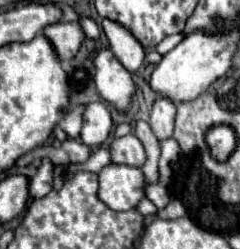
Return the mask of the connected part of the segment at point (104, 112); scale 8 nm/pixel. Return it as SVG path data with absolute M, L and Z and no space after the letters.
M88 103L84 107L84 125L80 133L82 143L88 147L104 145L110 137L110 131L112 131L112 119L108 107L104 103Z

